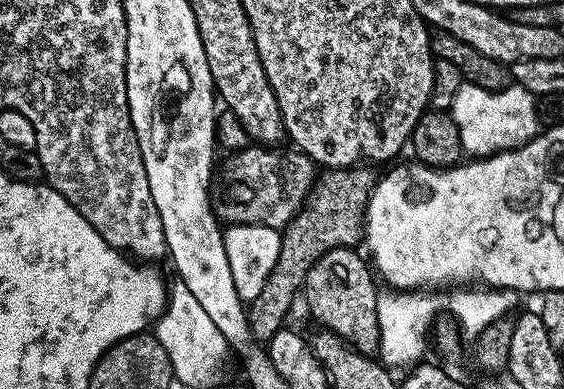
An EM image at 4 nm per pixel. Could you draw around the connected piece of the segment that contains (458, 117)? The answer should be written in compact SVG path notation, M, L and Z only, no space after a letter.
M464 81L457 90L450 112L458 125L464 150L472 157L487 157L525 147L542 127L537 96L531 95L525 87L515 85L504 91L487 91Z

